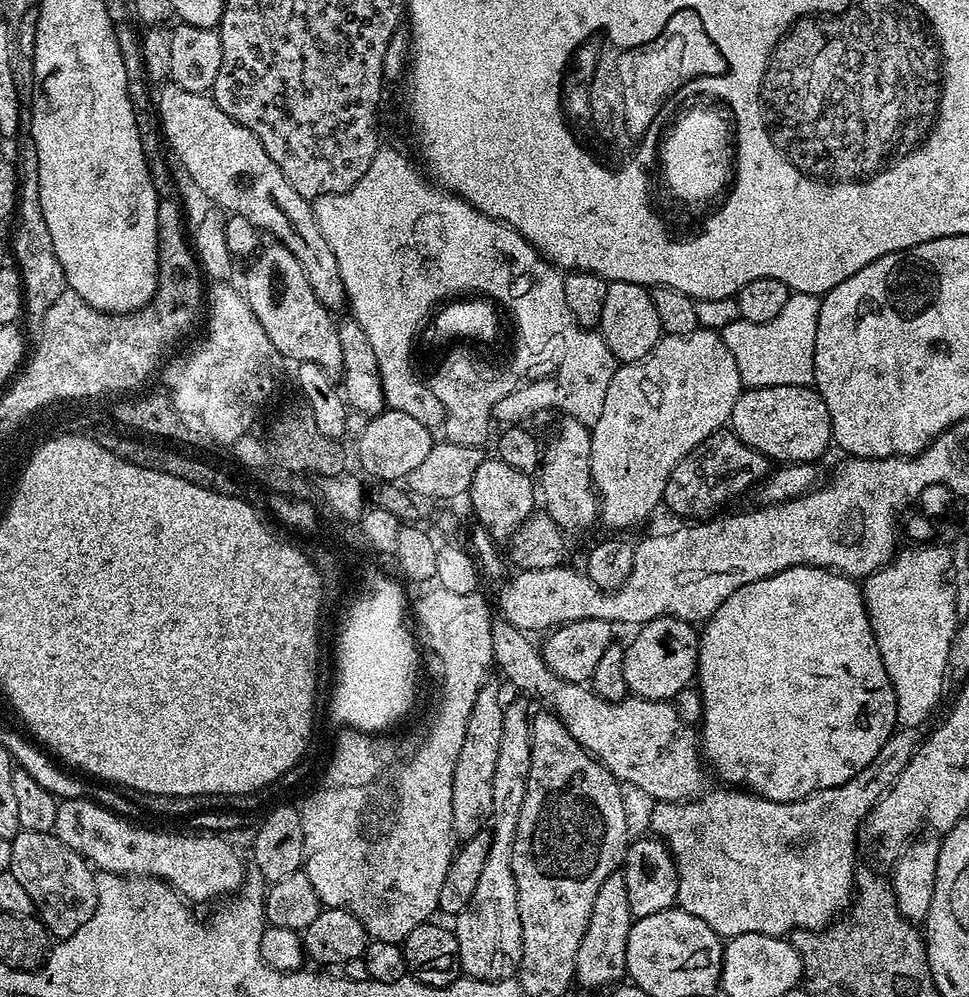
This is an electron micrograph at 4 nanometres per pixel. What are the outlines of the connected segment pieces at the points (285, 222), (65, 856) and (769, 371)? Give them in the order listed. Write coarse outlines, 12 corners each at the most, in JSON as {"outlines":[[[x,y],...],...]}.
{"outlines":[[[165,83],[158,119],[196,188],[348,294],[309,200],[211,95]],[[22,830],[8,871],[53,937],[98,906],[93,865],[52,832]],[[820,302],[723,329],[744,388],[813,383]]]}

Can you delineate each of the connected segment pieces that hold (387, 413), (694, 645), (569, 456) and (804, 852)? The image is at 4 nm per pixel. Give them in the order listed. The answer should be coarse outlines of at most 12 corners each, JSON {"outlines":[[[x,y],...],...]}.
{"outlines":[[[388,408],[363,421],[365,477],[400,482],[430,454],[433,429]],[[659,616],[624,649],[626,686],[671,701],[696,680],[700,638]],[[561,415],[546,444],[546,514],[566,534],[598,520],[591,431]],[[912,728],[794,802],[652,812],[676,904],[722,938],[823,930]]]}

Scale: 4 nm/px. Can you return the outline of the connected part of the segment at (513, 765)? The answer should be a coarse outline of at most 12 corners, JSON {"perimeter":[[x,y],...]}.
{"perimeter":[[502,718],[490,854],[455,917],[460,971],[507,980],[522,958],[512,851],[526,802],[532,722]]}

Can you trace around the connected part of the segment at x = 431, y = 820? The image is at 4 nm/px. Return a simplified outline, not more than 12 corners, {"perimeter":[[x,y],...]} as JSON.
{"perimeter":[[480,594],[414,604],[436,716],[344,730],[298,804],[325,908],[403,945],[437,915],[452,783],[494,664]]}

